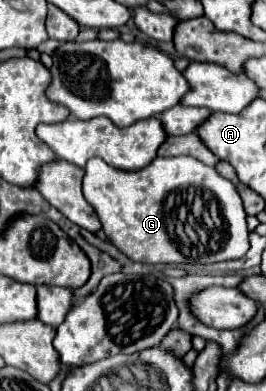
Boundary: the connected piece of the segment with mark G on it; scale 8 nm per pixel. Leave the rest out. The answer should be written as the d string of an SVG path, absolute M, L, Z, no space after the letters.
M191 156L155 158L149 166L133 172L113 168L99 158L91 158L85 166L83 196L93 206L107 240L135 262L209 264L209 262L241 258L249 250L249 240L247 240L249 230L245 222L245 210L235 186L223 176L219 176L211 166L205 166L203 162Z

